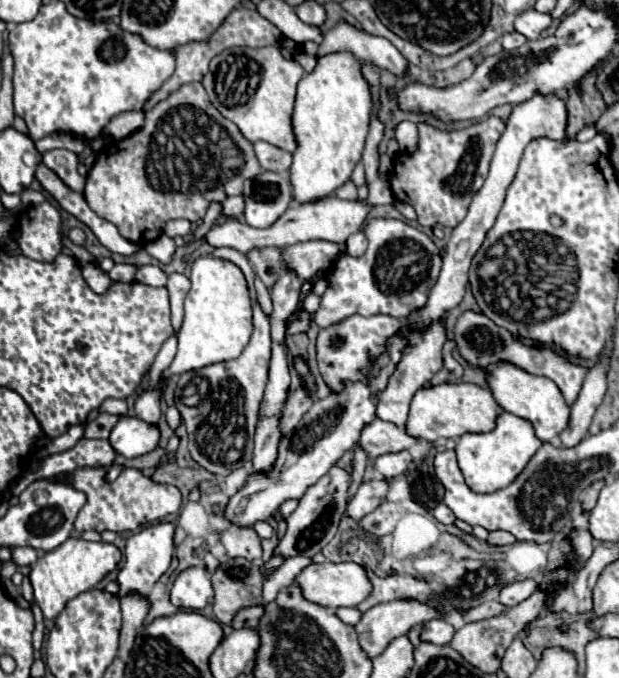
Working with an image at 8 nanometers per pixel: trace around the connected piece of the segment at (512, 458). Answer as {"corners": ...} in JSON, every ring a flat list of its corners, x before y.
{"corners":[[503,411,497,417,497,429,493,429,493,433,467,433,459,437,455,453,467,485,477,493,495,493,517,479,541,445,543,443,535,437,533,427,525,419]]}

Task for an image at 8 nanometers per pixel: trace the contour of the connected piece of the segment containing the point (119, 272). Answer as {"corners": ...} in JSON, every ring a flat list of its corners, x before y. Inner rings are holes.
{"corners":[[115,265,111,271,109,271,109,277,113,281,123,281,123,283,129,283,133,281,133,275,135,275,135,267,133,265]]}

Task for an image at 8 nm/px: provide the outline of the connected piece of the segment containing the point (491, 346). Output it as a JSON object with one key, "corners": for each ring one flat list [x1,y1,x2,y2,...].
{"corners":[[465,311,455,323,453,341,457,343,459,355,471,367,479,367,481,371,487,371,487,367,495,365,495,363,511,363,511,365,515,365,515,367,519,367,519,369,523,369,523,371,527,371,531,375,543,375,543,377,555,381,569,405,573,405,573,401,577,399,577,395,581,391,581,385,583,385,583,379,587,375,585,367,571,363,565,355,553,351,551,347,533,347,533,345,527,345,527,343,519,341,513,333,509,333,507,329,495,325,483,313]]}

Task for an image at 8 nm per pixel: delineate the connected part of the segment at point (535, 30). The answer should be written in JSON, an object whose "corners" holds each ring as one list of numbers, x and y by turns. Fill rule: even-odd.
{"corners":[[527,9,515,19,515,31,525,35,529,41,539,39,539,35,551,25,551,15,547,13,537,13,535,9]]}

